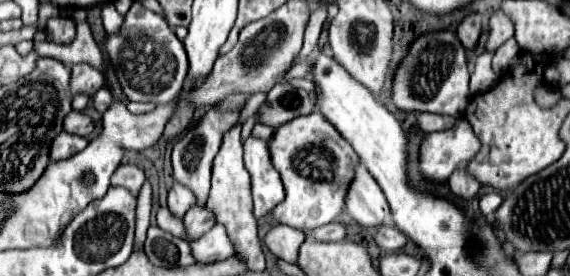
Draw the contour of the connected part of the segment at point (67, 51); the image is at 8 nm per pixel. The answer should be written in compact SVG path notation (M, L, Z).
M85 21L77 23L77 37L73 39L73 43L69 45L57 45L57 43L35 43L37 53L41 53L41 57L51 57L57 59L65 65L75 65L75 63L95 63L97 69L103 71L103 57L101 57L101 49L95 45L91 29Z

